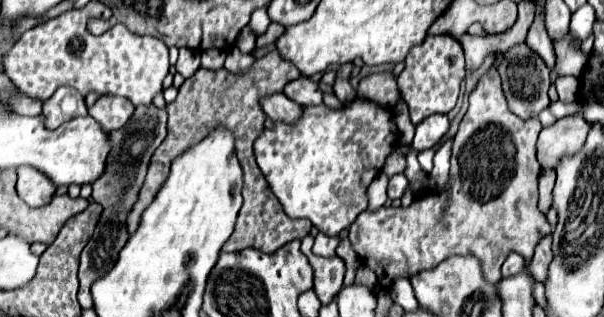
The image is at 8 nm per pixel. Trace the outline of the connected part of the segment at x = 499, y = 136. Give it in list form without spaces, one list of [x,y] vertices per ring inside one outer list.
[[[496,70],[482,74],[470,94],[468,112],[452,142],[450,180],[446,190],[430,192],[422,198],[416,198],[408,208],[384,206],[374,212],[366,210],[350,226],[348,232],[352,248],[358,252],[362,262],[378,276],[378,282],[384,288],[390,288],[396,278],[410,278],[420,270],[436,268],[442,260],[450,256],[476,256],[482,262],[484,278],[496,284],[502,278],[500,266],[510,252],[518,252],[520,256],[530,260],[538,240],[552,234],[552,226],[538,210],[538,178],[542,168],[536,160],[536,138],[540,130],[542,126],[538,118],[520,120],[508,110]]]

